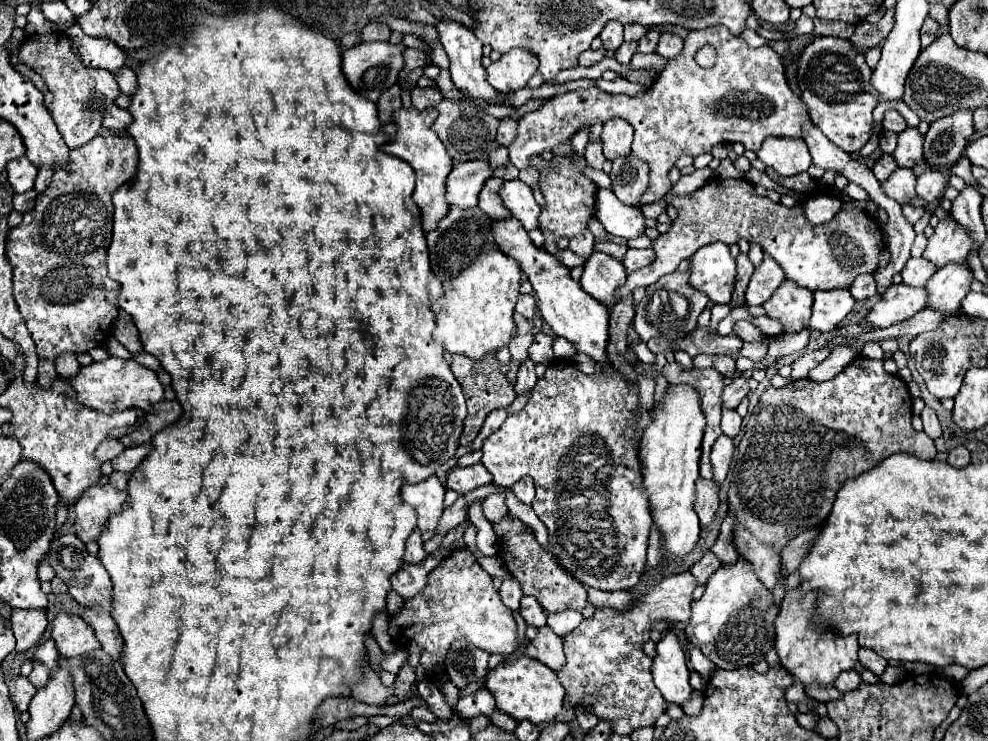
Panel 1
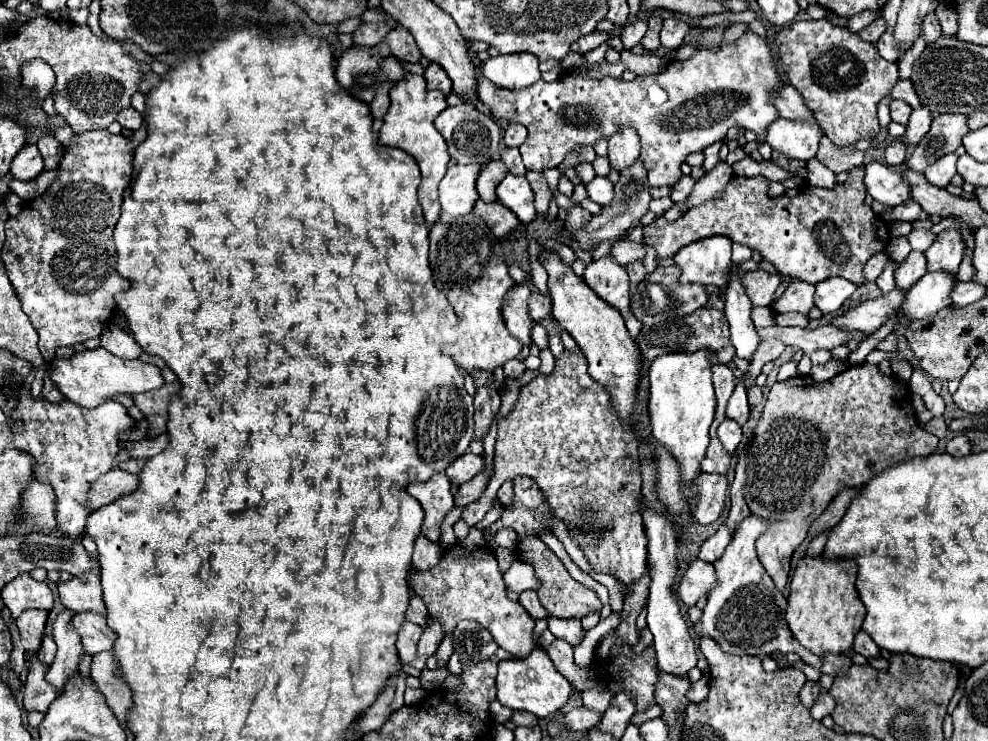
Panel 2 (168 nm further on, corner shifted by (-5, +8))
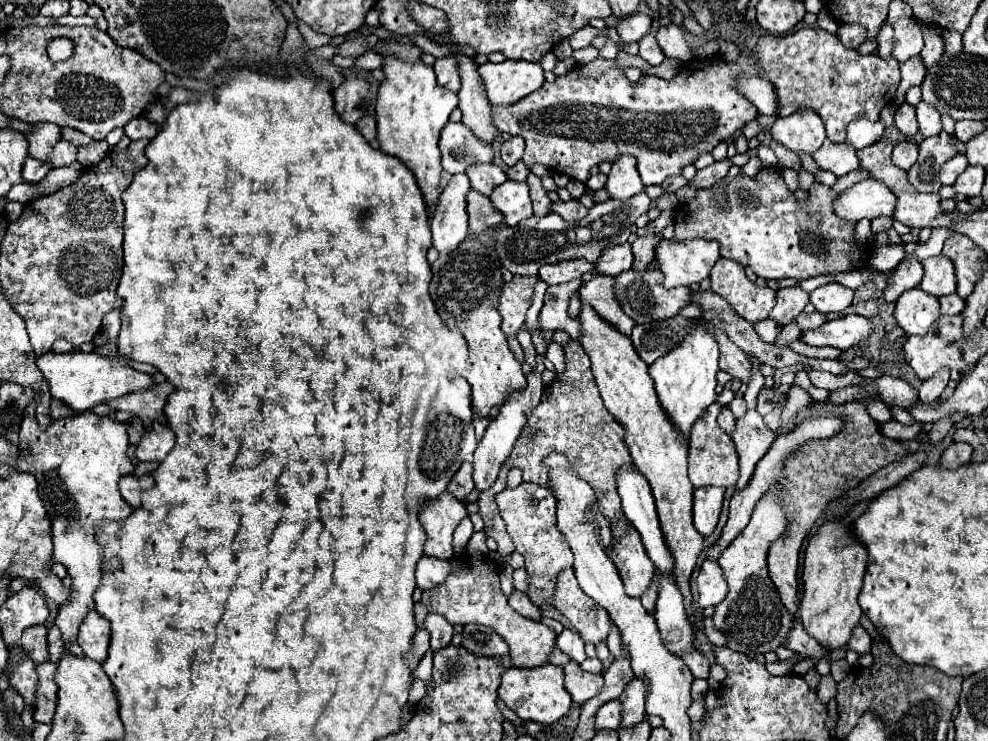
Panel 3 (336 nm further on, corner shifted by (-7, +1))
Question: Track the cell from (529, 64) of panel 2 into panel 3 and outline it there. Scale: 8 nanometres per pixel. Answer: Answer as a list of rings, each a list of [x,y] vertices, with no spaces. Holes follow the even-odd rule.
[[[488,61],[478,67],[478,73],[486,85],[492,105],[512,105],[540,89],[544,83],[544,71],[540,63],[530,61]]]

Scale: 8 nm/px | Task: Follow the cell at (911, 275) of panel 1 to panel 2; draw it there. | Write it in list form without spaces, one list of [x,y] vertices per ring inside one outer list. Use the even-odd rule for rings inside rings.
[[[910,252],[908,258],[896,270],[896,286],[908,290],[924,274],[926,274],[926,256],[922,252]]]

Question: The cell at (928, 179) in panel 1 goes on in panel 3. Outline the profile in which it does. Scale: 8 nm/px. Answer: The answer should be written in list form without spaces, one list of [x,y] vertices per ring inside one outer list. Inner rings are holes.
[[[958,153],[954,155],[948,163],[942,165],[940,169],[940,179],[942,179],[942,185],[952,185],[956,181],[956,177],[968,167],[968,159],[964,153]]]

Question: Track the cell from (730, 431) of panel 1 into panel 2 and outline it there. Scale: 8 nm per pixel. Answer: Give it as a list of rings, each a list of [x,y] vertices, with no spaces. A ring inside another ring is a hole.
[[[738,384],[734,388],[732,398],[728,400],[726,416],[732,418],[732,420],[736,420],[740,426],[744,426],[746,420],[748,420],[748,414],[750,414],[750,404],[746,400],[746,388],[744,388],[744,384]]]

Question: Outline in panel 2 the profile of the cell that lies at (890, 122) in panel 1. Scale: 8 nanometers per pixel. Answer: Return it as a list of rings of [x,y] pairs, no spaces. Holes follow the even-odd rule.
[[[892,100],[892,104],[890,104],[890,116],[892,116],[894,122],[898,122],[898,124],[906,124],[908,118],[910,118],[910,112],[912,112],[912,108],[910,108],[906,102]]]

